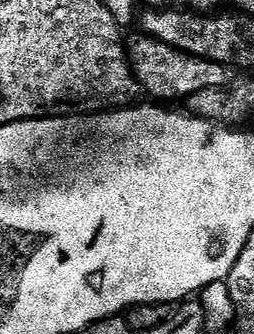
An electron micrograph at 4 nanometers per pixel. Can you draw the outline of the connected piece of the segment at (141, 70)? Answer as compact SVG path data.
M139 34L137 38L129 40L126 57L130 60L130 68L139 88L154 98L151 100L185 101L192 97L192 93L200 93L200 89L222 89L235 82L235 72L222 63L177 51L172 45L164 45L164 41L153 39L151 35Z

